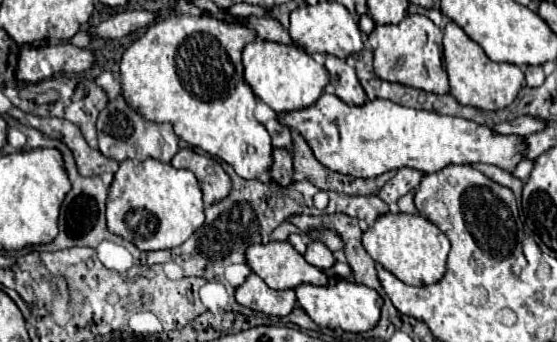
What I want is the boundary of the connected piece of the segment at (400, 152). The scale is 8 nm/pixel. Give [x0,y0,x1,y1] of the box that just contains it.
[278,92,522,178]

